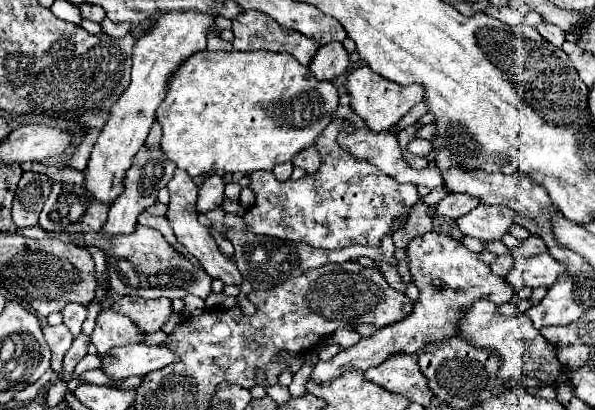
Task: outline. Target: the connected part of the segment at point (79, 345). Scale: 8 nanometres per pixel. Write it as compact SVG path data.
M81 334L81 336L77 336L77 338L73 340L69 352L67 352L65 358L63 358L63 368L65 368L67 374L73 372L75 364L87 354L87 344L89 344L89 336L85 336L85 334Z

